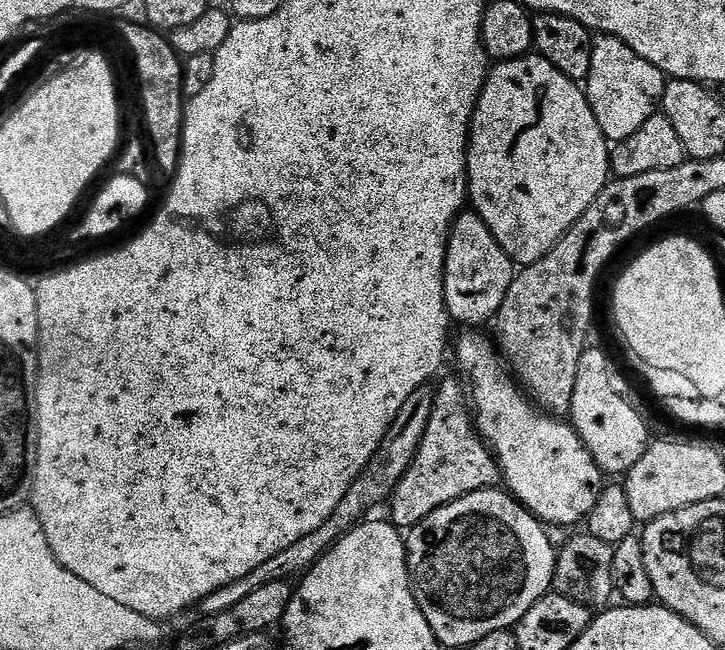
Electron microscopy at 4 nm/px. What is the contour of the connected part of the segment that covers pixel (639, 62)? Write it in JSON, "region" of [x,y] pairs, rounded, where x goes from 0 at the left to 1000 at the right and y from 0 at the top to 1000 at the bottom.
{"region":[[[828,52],[818,60],[818,92],[808,125],[811,155],[840,218],[854,218],[880,206],[886,191],[906,177],[916,151],[919,118],[908,102],[891,95],[851,55]]]}

